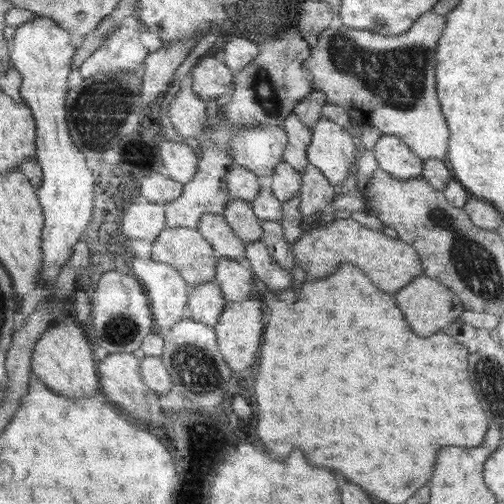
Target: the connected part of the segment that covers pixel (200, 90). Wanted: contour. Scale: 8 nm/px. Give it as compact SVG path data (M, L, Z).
M200 58L189 73L192 76L192 90L208 103L215 103L220 96L230 90L232 74L230 70L216 58Z

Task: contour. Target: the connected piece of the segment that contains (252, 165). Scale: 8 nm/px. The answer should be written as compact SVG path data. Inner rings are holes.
M257 123L249 128L234 128L230 139L234 164L243 166L256 176L272 176L275 166L283 160L287 144L281 126Z

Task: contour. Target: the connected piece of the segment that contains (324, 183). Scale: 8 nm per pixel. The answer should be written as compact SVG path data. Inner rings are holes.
M308 163L301 175L300 213L303 216L319 215L326 204L332 203L337 188L314 165Z

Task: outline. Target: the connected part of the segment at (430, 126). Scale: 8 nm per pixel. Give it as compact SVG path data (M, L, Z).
M425 12L410 30L390 38L344 25L325 28L304 64L312 74L313 91L322 91L326 104L343 108L356 124L375 126L383 134L400 138L418 158L446 161L449 128L440 112L434 80L436 44L446 28L444 18Z

